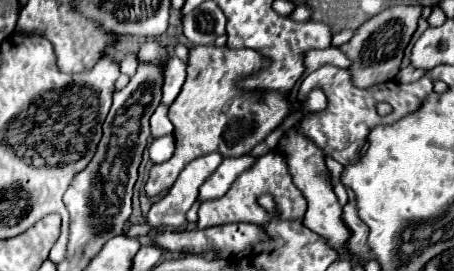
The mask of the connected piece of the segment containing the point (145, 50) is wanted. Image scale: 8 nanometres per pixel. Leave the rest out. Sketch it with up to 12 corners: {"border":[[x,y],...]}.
{"border":[[147,42],[139,48],[137,60],[149,62],[165,54],[165,48]]}

